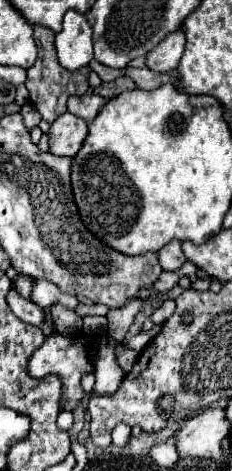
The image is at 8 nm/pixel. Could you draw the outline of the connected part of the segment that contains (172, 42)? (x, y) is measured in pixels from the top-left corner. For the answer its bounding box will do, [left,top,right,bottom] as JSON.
[147,30,185,72]

